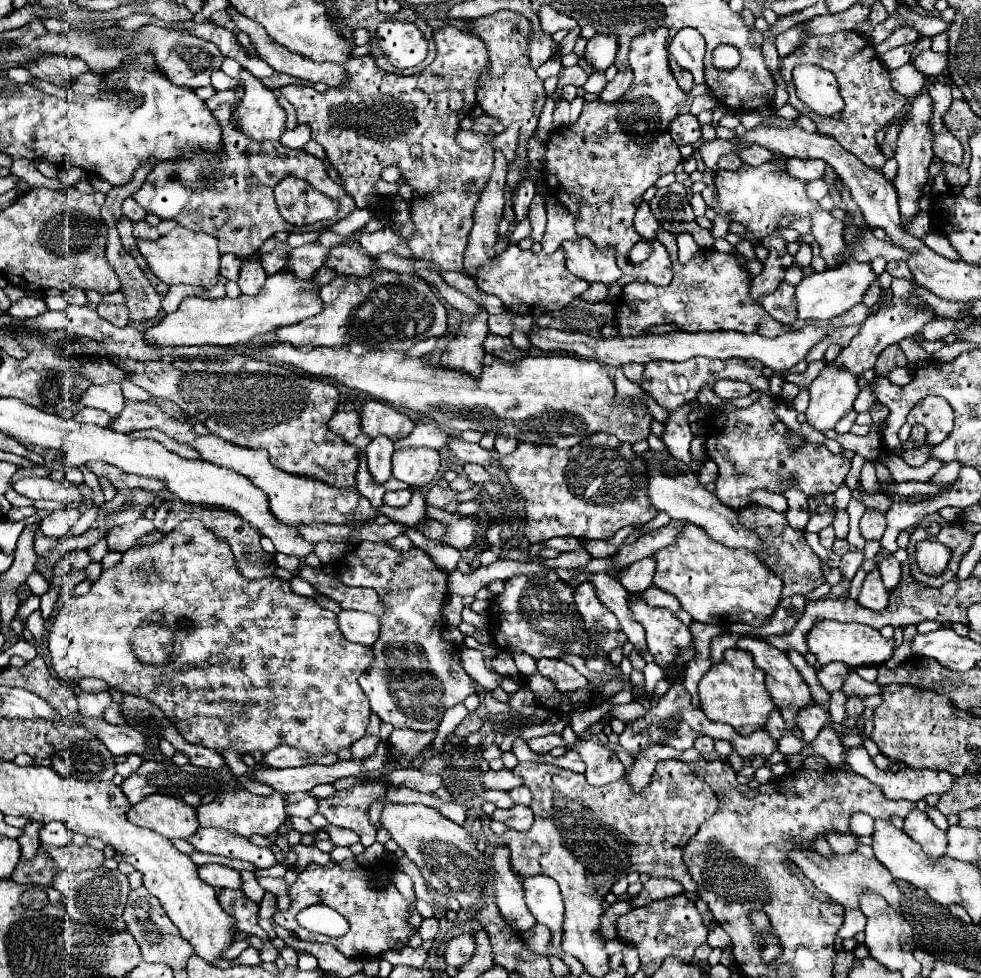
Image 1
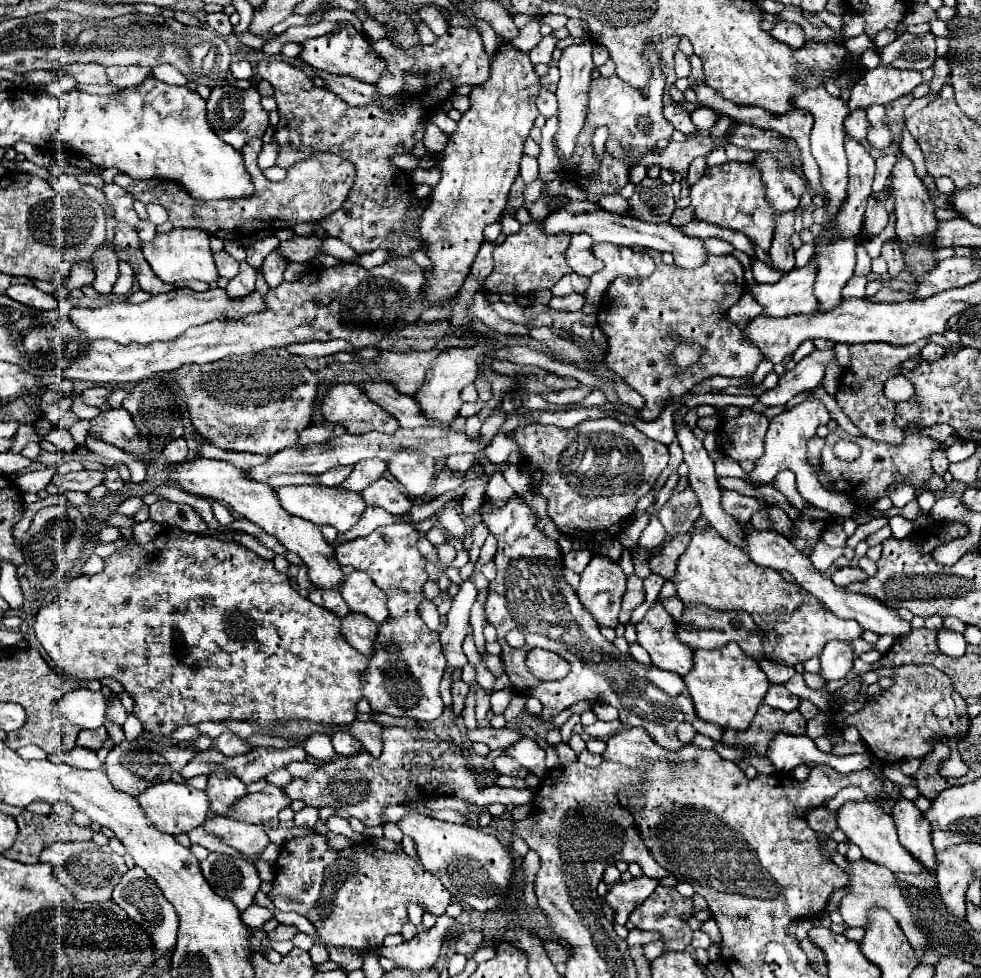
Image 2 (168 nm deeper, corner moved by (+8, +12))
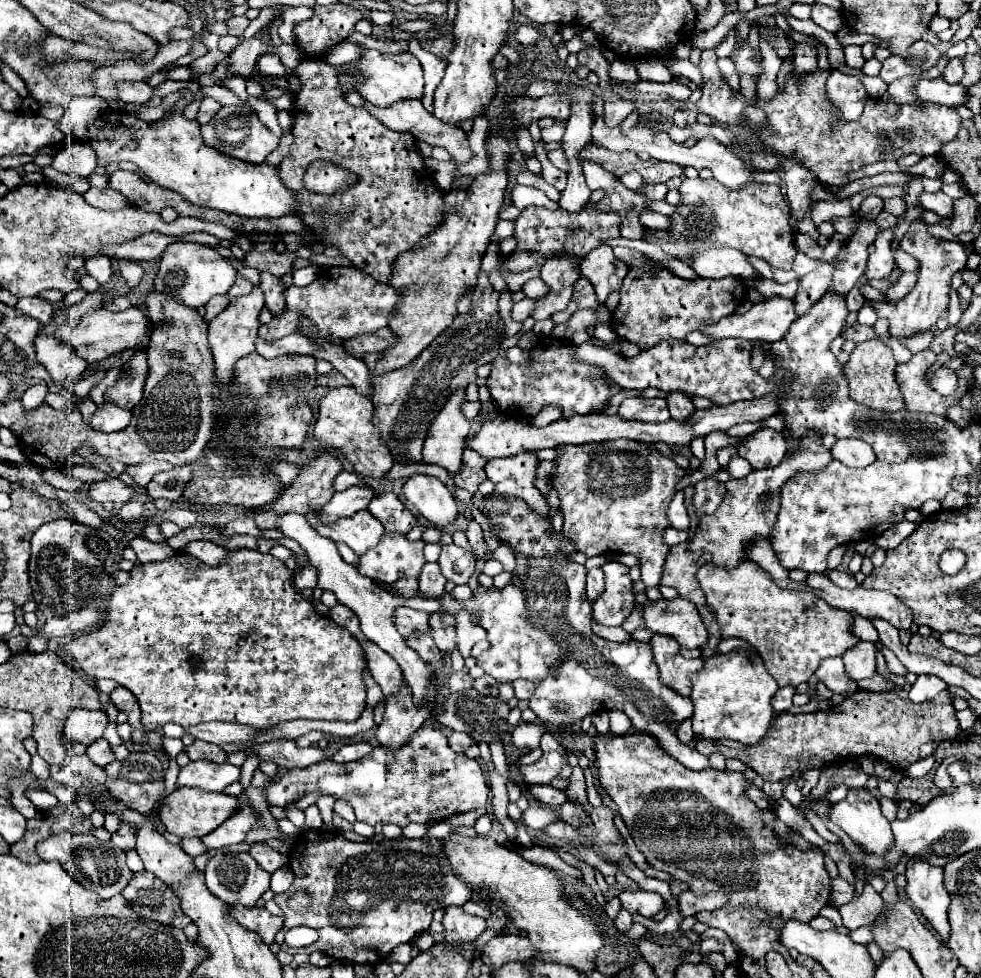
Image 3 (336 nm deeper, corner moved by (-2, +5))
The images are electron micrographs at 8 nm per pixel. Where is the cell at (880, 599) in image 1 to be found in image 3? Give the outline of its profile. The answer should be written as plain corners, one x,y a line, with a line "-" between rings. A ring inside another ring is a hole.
827,570
825,572
839,588
845,588
845,590
853,590
853,588
857,588
859,584
857,584
857,580
855,580
855,576
853,574
849,574
849,572
839,572
839,570

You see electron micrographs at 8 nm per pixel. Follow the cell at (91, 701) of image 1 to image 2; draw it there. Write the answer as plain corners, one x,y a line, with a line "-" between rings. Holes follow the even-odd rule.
75,689
67,693
59,703
61,715
79,729
101,727
105,721
105,709
107,705
103,693
91,689

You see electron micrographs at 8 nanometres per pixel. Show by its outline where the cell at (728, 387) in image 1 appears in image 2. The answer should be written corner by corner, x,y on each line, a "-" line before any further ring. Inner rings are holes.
649,251
649,255
655,261
655,271
645,279
629,279
625,275
617,277
607,293
603,295
603,301
599,305
599,327
607,335
607,353
605,363
607,367
619,375
631,389
635,389
645,399
645,409
641,411
641,417
645,421
653,421
663,411
663,401
671,397
681,397
691,391
693,385
701,383
703,379
711,375
723,375
723,377
751,377
761,363
763,357
759,357
759,351
747,338
743,336
739,328
727,327
729,317
727,312
733,303
737,303
745,291
745,279
743,279
743,265
733,255
709,255
709,263
705,267
699,267
697,271
685,271
677,265
665,265
661,261
659,251
-
679,343
699,343
703,345
703,353
699,361
691,367
677,367
673,361
673,351

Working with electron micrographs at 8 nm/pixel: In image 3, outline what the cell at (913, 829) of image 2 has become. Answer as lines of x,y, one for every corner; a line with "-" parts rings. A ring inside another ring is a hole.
909,860
907,864
907,896
915,904
917,910
931,922
931,926
939,932
943,940
949,938
949,922
947,908
951,896
943,884
943,868
931,866
929,862

